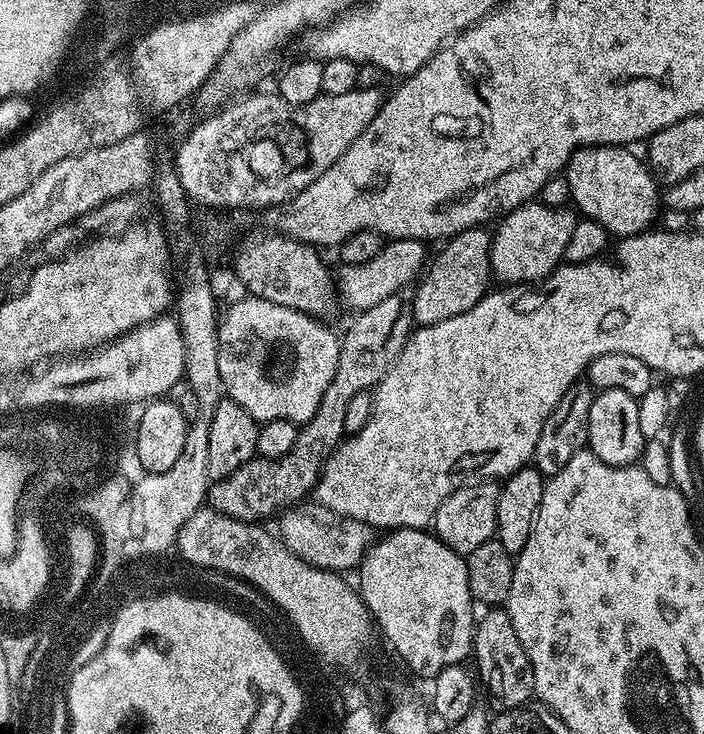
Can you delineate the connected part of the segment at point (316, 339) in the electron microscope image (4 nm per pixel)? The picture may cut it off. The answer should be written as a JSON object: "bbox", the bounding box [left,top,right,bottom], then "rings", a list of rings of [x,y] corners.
{"bbox":[216,294,340,426],"rings":[[[247,294],[241,297],[219,313],[216,325],[220,343],[218,374],[222,374],[224,395],[259,423],[294,421],[299,426],[314,416],[326,388],[333,381],[340,353],[339,335],[324,325],[327,323],[292,307]]]}

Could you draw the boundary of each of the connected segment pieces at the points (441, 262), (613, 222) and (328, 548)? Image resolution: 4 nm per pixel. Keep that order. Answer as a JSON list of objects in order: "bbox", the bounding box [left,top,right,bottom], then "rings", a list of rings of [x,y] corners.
[{"bbox":[410,226,494,326],"rings":[[[477,226],[462,230],[441,248],[444,249],[437,254],[433,264],[431,261],[427,265],[422,279],[415,285],[416,294],[410,298],[413,321],[420,326],[446,322],[446,318],[466,314],[466,310],[473,308],[481,298],[488,295],[488,283],[493,283],[494,280],[490,262],[492,232],[487,227]]]},{"bbox":[563,144,662,237],"rings":[[[598,144],[594,148],[580,148],[570,159],[568,166],[563,171],[563,176],[570,182],[571,203],[581,217],[598,222],[613,237],[636,236],[640,232],[649,231],[652,224],[657,223],[662,212],[662,192],[658,181],[650,171],[647,163],[640,160],[624,146],[614,144]]]},{"bbox":[279,502,378,574],"rings":[[[304,502],[287,509],[279,520],[281,542],[306,562],[325,568],[328,572],[348,574],[351,568],[352,571],[359,569],[378,539],[377,529],[371,528],[366,522],[358,522],[349,516],[337,516],[329,508],[315,502]]]}]

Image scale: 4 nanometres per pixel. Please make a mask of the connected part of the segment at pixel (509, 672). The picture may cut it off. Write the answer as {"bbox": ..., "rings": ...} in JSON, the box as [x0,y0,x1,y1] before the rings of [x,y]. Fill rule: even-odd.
{"bbox":[474,606,536,709],"rings":[[[492,606],[485,612],[488,613],[481,620],[479,617],[474,624],[474,661],[476,660],[475,671],[479,683],[483,691],[484,688],[488,691],[488,696],[497,704],[497,709],[525,707],[533,699],[536,690],[530,658],[526,658],[526,650],[522,650],[518,634],[514,634],[514,622],[510,622],[508,611],[500,606]]]}

